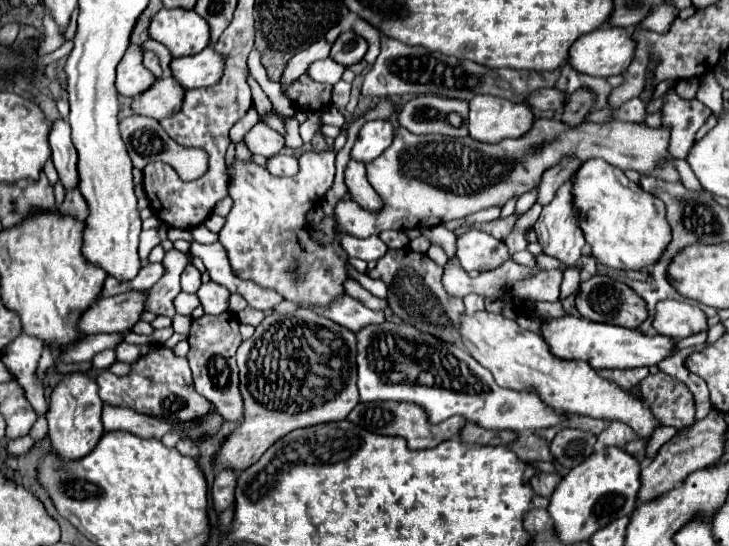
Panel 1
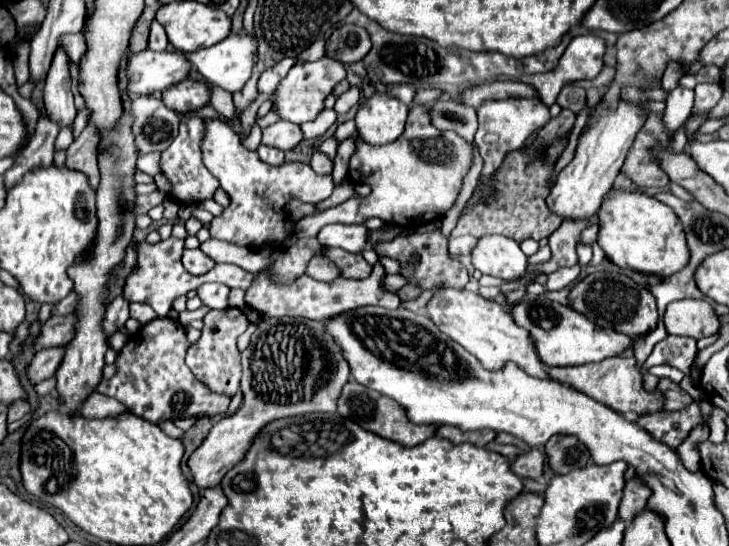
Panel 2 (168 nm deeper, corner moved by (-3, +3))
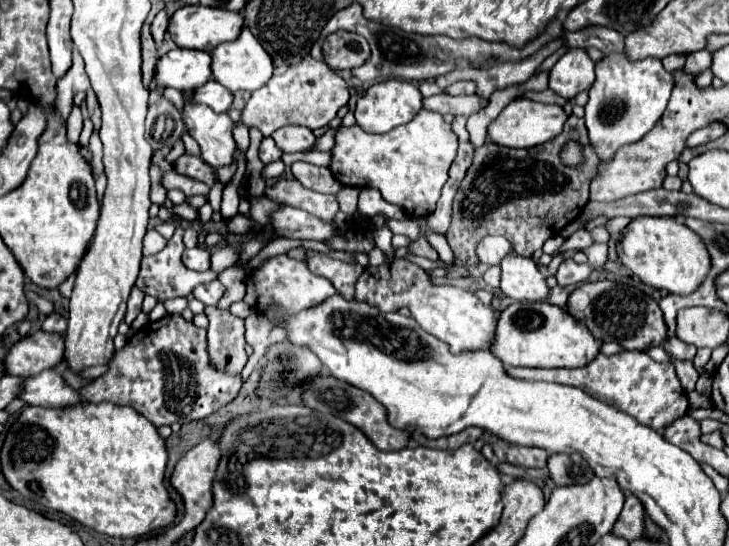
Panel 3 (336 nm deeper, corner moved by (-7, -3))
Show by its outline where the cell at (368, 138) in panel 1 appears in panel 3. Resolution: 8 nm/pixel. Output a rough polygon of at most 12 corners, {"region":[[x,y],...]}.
{"region":[[381,81],[357,101],[369,133],[409,123],[421,109],[413,83]]}

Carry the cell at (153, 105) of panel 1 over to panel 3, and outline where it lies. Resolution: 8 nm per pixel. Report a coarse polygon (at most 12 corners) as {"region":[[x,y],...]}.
{"region":[[211,79],[193,99],[217,113],[229,111],[233,93]]}

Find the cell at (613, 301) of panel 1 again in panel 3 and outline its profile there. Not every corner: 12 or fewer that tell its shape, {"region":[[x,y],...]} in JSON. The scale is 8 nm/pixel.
{"region":[[583,283],[567,311],[595,339],[647,351],[667,337],[657,301]]}

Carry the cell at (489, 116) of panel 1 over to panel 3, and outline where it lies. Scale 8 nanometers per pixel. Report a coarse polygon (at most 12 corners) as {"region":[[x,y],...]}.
{"region":[[511,101],[489,125],[505,147],[555,139],[567,121],[561,105]]}

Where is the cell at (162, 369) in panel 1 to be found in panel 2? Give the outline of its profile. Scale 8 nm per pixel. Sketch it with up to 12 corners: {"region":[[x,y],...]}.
{"region":[[169,317],[143,325],[97,391],[161,423],[225,413]]}

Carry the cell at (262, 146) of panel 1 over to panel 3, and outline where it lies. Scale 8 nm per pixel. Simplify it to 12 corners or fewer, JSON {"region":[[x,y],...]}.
{"region":[[281,127],[273,135],[285,153],[307,151],[315,135],[305,127]]}

